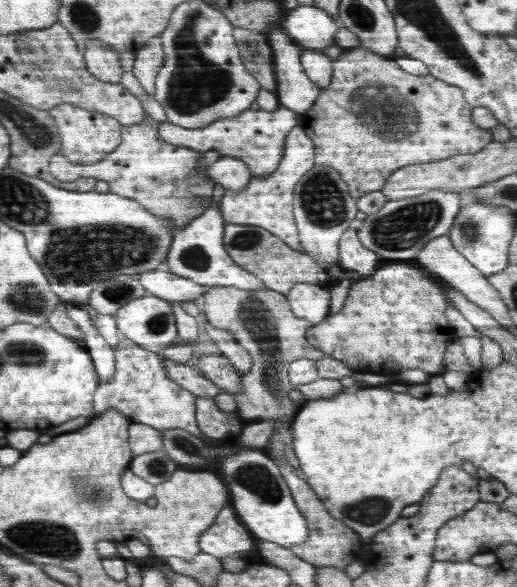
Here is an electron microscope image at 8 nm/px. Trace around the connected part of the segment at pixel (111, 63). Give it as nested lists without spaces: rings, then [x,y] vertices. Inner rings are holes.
[[[88,41],[82,48],[83,58],[86,59],[87,69],[100,81],[116,85],[121,81],[123,69],[120,65],[119,54],[106,47],[102,41]]]

